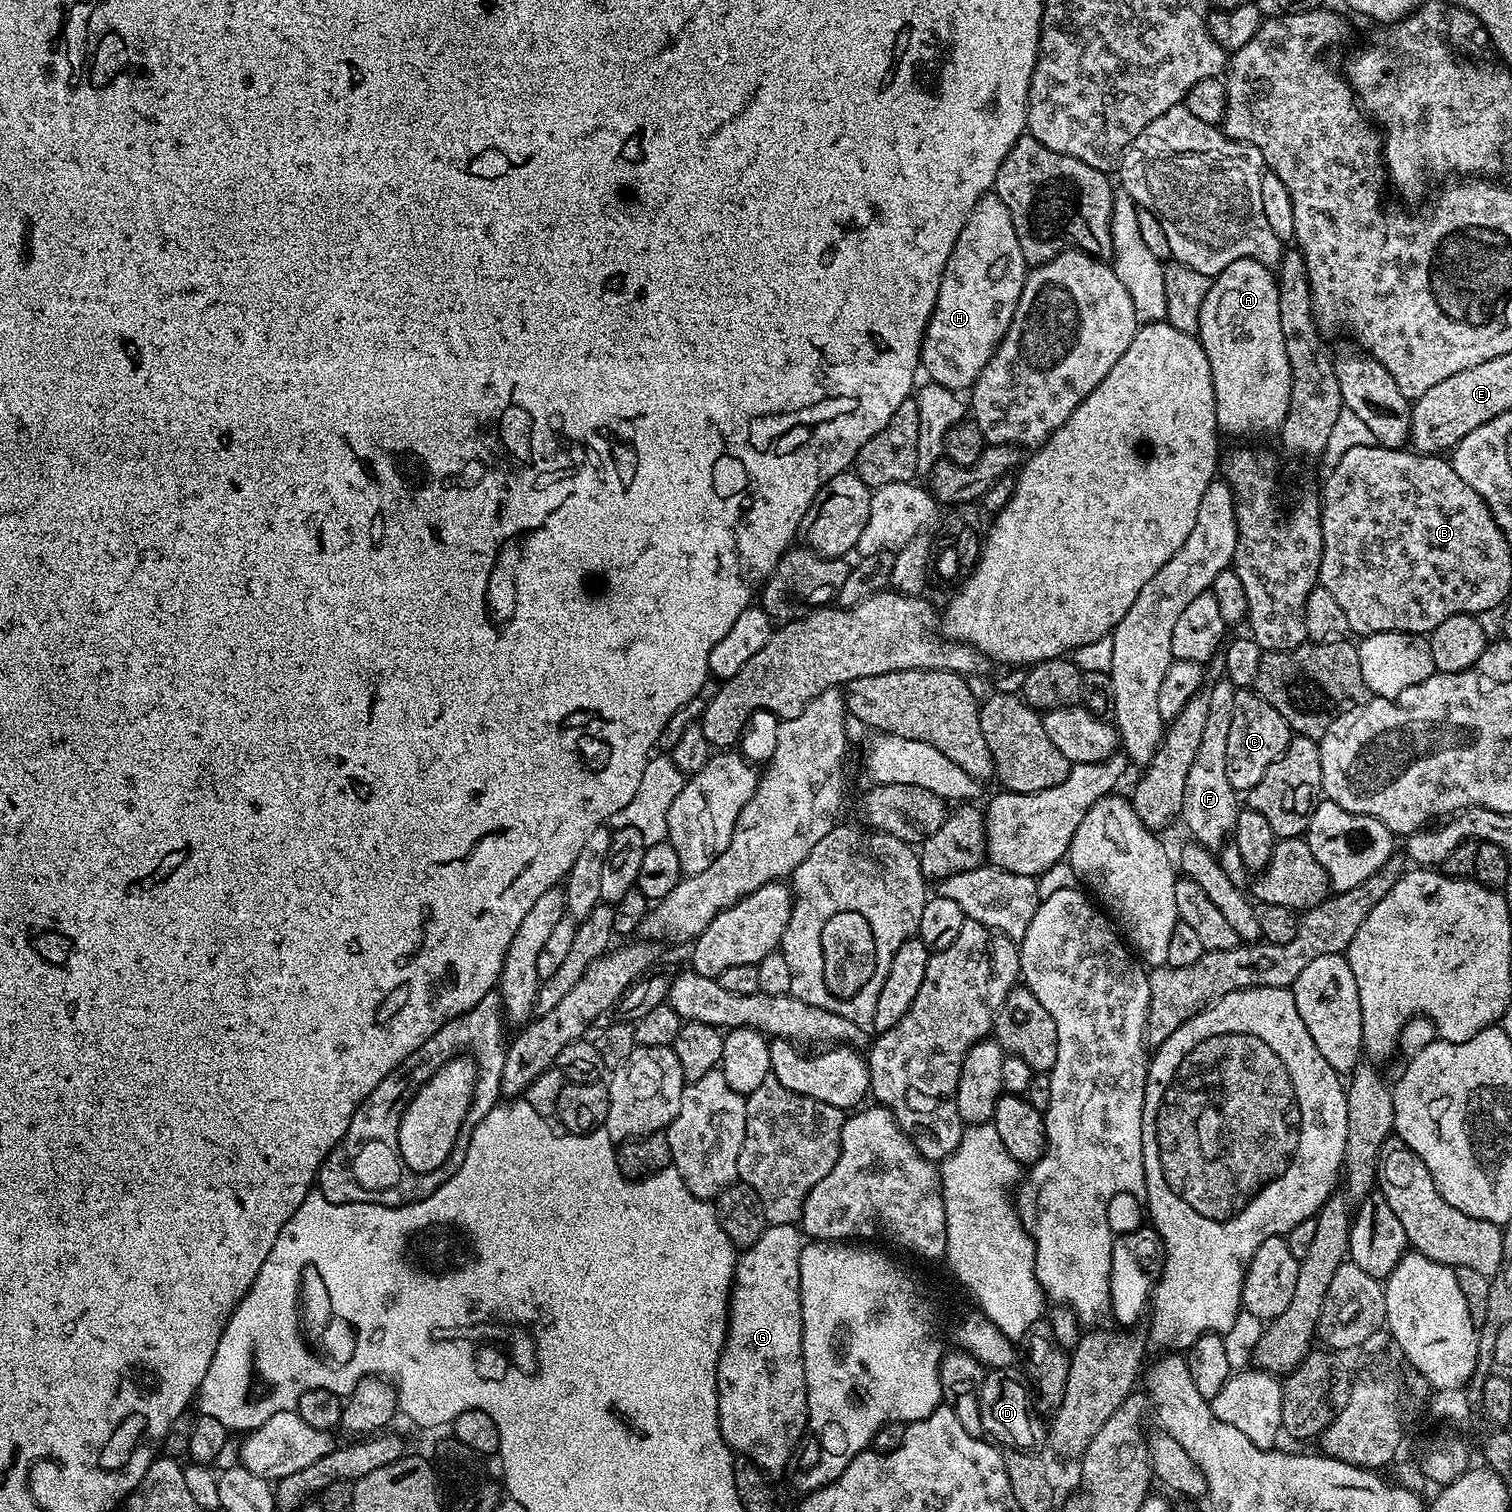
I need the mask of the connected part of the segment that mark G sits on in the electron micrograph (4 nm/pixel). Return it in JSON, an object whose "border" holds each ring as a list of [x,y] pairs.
{"border":[[[774,1224],[749,1248],[739,1253],[734,1287],[730,1292],[728,1330],[724,1349],[716,1363],[718,1390],[718,1426],[733,1453],[753,1460],[764,1472],[775,1474],[791,1465],[797,1455],[800,1439],[808,1427],[808,1387],[802,1354],[802,1310],[798,1258],[802,1232],[796,1224]]]}

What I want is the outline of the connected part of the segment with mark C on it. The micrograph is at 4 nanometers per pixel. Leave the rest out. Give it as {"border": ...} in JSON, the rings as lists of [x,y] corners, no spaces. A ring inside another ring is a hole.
{"border":[[[1237,688],[1234,702],[1230,734],[1226,738],[1226,778],[1230,778],[1230,786],[1234,786],[1237,794],[1246,794],[1262,782],[1262,774],[1270,770],[1270,762],[1284,753],[1294,733],[1286,718],[1282,718],[1282,714],[1252,688]]]}

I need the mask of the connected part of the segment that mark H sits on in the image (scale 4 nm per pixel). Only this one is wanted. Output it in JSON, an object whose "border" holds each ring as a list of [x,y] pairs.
{"border":[[[989,190],[986,195],[980,197],[980,201],[968,215],[966,226],[962,226],[962,234],[958,234],[958,242],[954,242],[954,250],[946,262],[946,270],[938,286],[938,302],[924,332],[920,362],[923,371],[928,371],[927,379],[931,383],[953,390],[971,389],[978,374],[982,374],[986,362],[990,362],[990,358],[996,353],[996,347],[1002,342],[1014,318],[1025,275],[1022,246],[1018,242],[1018,234],[1014,234],[1010,210],[1006,210],[1006,202],[1002,202],[1002,198],[998,198],[995,191]]]}

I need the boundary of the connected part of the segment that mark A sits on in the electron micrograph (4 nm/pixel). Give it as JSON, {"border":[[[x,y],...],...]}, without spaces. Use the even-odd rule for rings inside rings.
{"border":[[[1235,260],[1215,276],[1202,302],[1198,339],[1210,362],[1216,399],[1216,427],[1225,437],[1279,433],[1286,410],[1290,410],[1292,371],[1290,358],[1286,358],[1286,342],[1282,338],[1282,318],[1278,316],[1279,293],[1280,285],[1273,269],[1257,260]]]}

